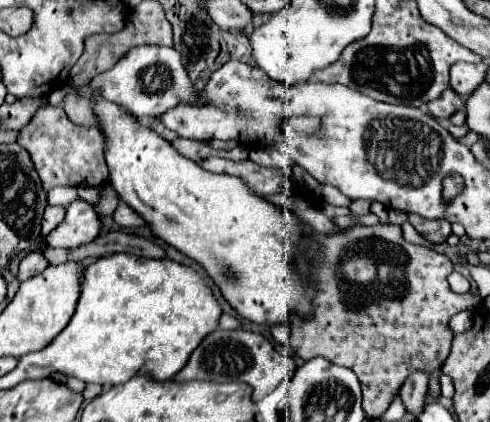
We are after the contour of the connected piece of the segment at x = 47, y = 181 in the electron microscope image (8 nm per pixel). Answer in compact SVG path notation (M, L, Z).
M41 105L35 117L21 129L17 143L31 153L35 169L49 191L57 185L103 185L109 179L109 169L105 163L103 135L97 127L81 127L69 121L61 107Z

